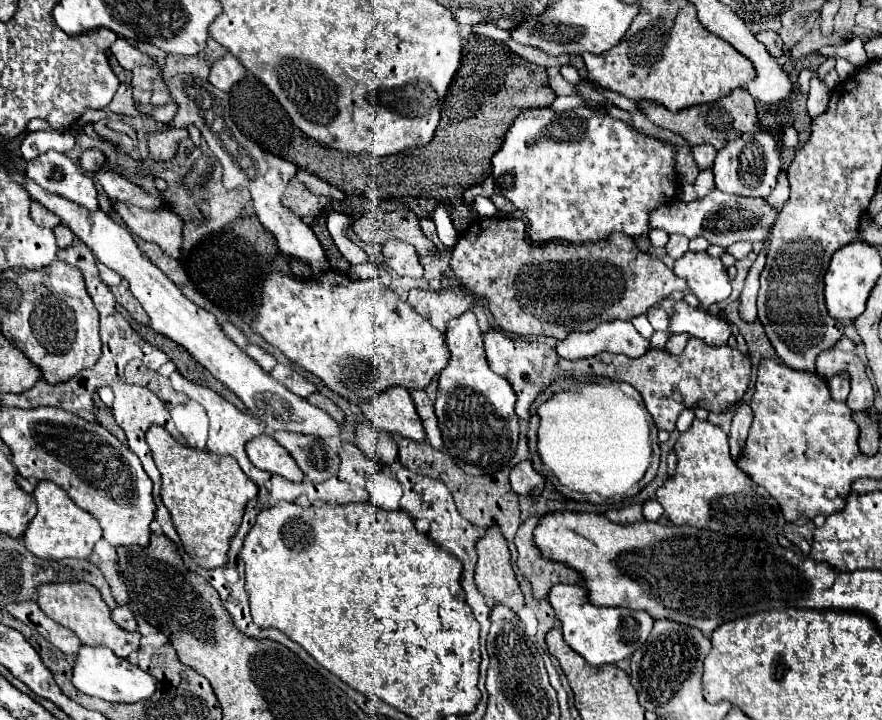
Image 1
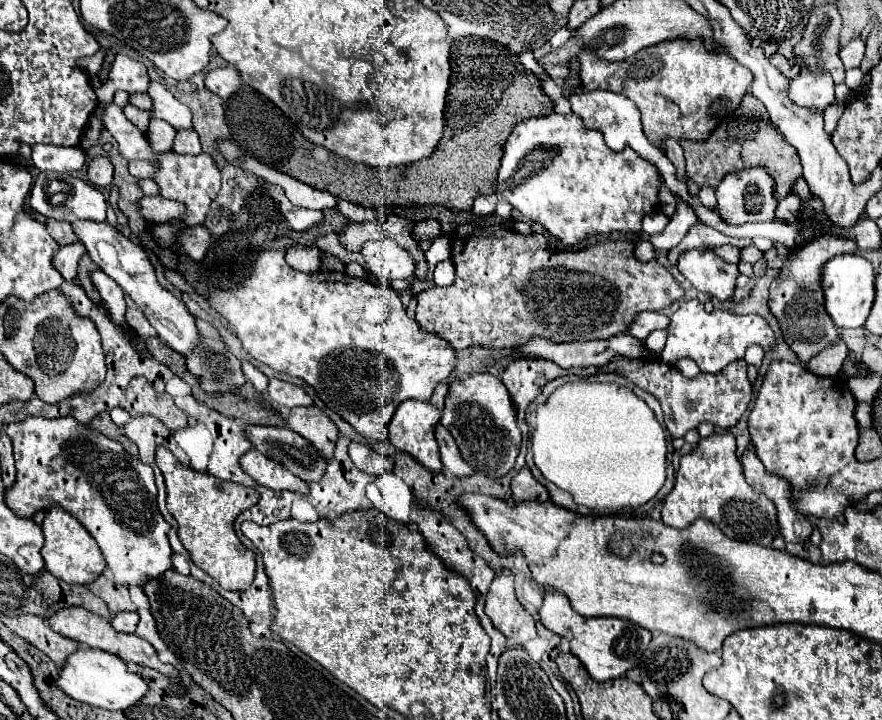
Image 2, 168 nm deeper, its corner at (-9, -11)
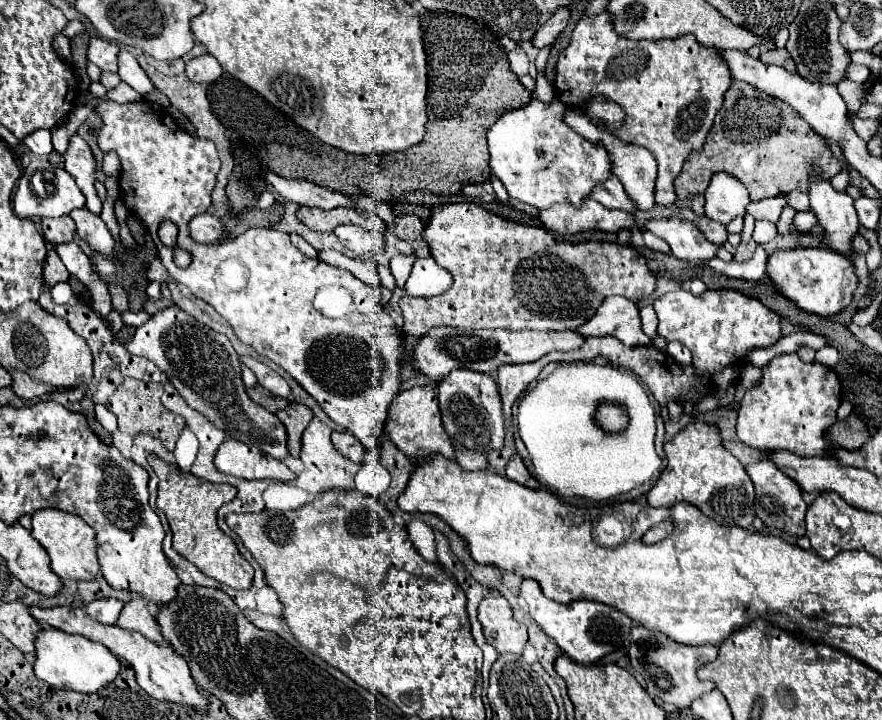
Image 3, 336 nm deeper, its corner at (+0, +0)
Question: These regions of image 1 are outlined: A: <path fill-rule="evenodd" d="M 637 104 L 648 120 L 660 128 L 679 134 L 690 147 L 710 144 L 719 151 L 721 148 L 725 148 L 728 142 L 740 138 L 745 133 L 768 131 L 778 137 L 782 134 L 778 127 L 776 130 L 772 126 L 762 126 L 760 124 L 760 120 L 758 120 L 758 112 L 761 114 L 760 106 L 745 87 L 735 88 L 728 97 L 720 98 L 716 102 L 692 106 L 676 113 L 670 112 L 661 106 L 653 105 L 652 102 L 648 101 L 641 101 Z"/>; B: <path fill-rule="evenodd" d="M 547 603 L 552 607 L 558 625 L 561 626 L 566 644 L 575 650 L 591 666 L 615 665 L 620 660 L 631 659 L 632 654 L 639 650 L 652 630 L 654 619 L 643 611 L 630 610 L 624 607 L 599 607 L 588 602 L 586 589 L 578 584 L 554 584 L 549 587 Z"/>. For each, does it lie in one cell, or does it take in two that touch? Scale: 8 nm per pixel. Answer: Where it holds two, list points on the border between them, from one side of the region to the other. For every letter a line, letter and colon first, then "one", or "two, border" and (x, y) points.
A: one
B: one

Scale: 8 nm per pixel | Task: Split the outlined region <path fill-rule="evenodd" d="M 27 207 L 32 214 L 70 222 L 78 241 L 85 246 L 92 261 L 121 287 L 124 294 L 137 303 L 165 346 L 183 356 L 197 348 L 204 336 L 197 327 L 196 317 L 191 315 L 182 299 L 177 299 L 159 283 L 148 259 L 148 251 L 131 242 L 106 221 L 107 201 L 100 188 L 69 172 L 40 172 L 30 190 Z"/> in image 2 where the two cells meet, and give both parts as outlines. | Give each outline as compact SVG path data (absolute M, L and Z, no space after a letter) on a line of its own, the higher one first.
M40 172L30 190L27 207L32 214L39 214L56 221L106 221L107 201L102 190L69 172Z
M75 220L70 222L70 225L92 261L100 267L100 271L107 273L121 287L124 294L137 303L165 346L183 356L189 355L197 348L204 336L197 327L196 317L191 315L182 299L177 299L159 283L155 277L155 269L148 259L148 251L131 242L107 221Z

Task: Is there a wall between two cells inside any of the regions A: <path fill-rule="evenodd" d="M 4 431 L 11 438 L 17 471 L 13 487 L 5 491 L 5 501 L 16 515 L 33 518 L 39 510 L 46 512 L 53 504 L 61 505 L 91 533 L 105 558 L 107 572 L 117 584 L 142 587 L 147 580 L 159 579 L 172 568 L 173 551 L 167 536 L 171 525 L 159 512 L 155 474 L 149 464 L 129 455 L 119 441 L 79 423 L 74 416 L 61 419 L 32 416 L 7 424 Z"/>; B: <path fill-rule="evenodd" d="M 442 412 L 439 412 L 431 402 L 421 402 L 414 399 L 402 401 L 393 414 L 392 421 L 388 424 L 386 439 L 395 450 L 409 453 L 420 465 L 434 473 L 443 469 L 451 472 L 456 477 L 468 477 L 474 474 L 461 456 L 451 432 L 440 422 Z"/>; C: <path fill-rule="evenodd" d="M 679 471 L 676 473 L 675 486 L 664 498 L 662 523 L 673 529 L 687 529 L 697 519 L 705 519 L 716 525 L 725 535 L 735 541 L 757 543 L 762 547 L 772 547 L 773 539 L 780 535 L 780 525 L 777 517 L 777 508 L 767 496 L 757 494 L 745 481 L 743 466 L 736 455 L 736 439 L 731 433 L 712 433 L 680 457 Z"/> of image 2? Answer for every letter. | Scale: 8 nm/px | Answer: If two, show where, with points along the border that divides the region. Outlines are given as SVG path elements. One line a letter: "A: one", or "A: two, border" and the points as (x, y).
A: one
B: two, border (439, 422), (435, 425), (433, 433), (438, 446), (439, 458), (444, 468)
C: one

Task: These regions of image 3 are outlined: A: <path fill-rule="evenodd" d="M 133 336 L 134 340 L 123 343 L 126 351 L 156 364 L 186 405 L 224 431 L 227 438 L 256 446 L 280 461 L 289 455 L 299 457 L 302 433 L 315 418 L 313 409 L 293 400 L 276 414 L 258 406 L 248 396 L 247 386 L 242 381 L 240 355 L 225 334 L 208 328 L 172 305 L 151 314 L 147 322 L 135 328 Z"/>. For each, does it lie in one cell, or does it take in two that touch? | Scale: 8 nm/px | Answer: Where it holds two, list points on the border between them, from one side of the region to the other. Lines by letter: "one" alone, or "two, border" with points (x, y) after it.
A: two, border (276, 414), (285, 428), (288, 455)

